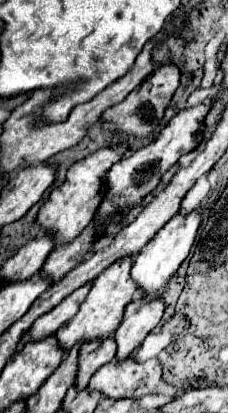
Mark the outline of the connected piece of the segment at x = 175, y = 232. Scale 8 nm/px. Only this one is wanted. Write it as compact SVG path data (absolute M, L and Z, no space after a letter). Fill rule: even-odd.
M196 212L188 216L178 214L154 236L154 240L150 240L150 244L146 244L146 248L142 248L142 252L136 256L136 262L132 266L132 280L138 284L142 298L156 298L160 290L170 282L170 278L176 274L176 270L188 256L198 226L200 226L200 214Z

